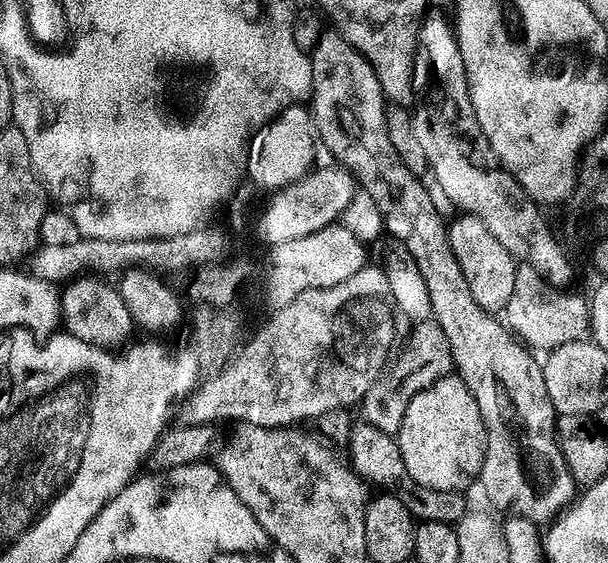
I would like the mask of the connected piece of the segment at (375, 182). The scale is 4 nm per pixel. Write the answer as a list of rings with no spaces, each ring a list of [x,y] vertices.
[[[323,31],[319,42],[309,53],[309,112],[318,144],[322,148],[324,145],[339,160],[336,162],[355,178],[358,188],[367,193],[373,203],[377,203],[377,211],[383,216],[384,230],[405,243],[409,255],[413,255],[413,263],[417,263],[417,271],[421,271],[421,279],[425,279],[432,318],[441,331],[445,331],[454,372],[463,380],[465,387],[469,387],[473,399],[477,399],[483,430],[487,432],[487,450],[483,453],[483,466],[477,481],[480,486],[483,484],[483,493],[492,505],[490,508],[500,509],[503,515],[524,517],[536,523],[554,522],[575,501],[577,482],[565,463],[557,440],[557,414],[549,399],[549,391],[545,391],[543,366],[536,354],[498,316],[477,307],[477,299],[473,299],[473,294],[469,292],[469,283],[465,283],[465,275],[461,275],[461,263],[457,263],[457,255],[453,255],[453,247],[447,238],[448,222],[443,222],[430,191],[419,182],[422,181],[420,174],[409,171],[401,155],[397,155],[393,143],[389,143],[383,88],[373,67],[339,32],[330,32]]]

